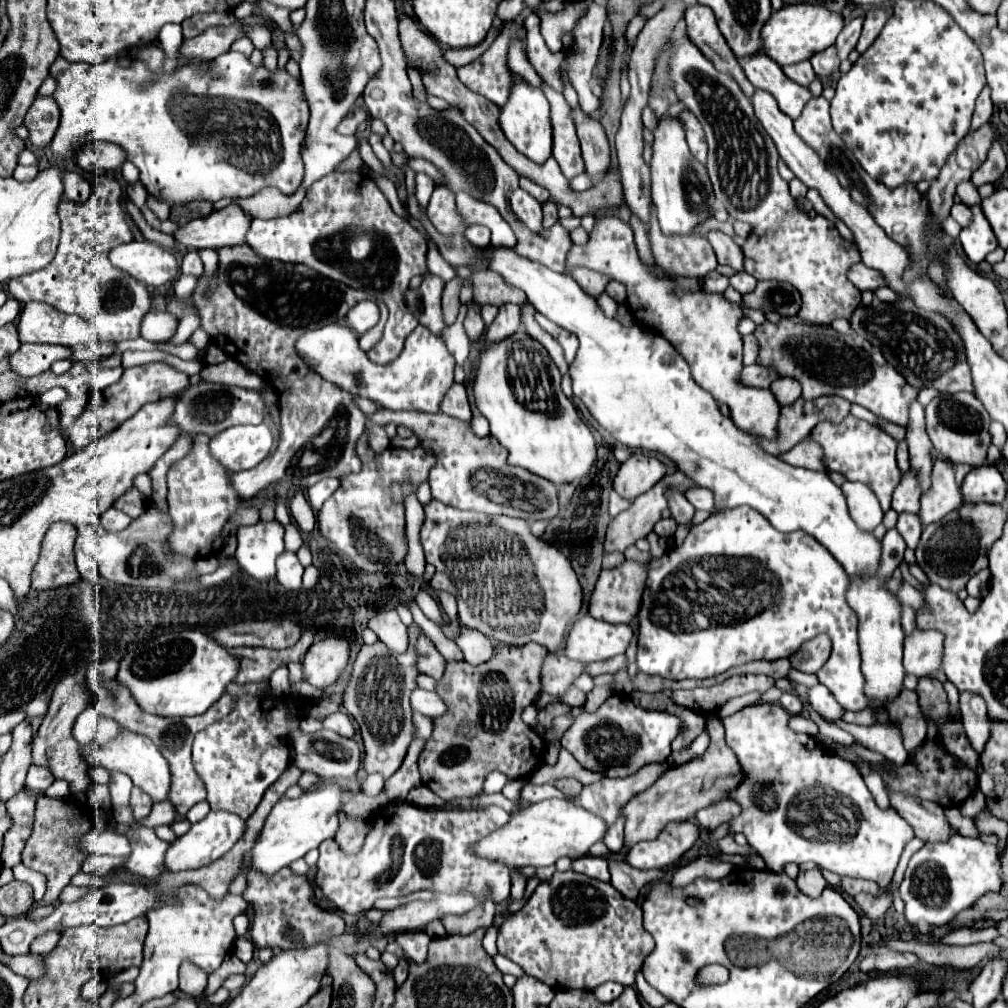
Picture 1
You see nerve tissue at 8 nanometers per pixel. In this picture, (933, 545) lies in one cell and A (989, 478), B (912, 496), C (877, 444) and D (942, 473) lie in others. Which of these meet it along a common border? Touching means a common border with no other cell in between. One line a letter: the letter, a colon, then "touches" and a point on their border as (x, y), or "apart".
A: touches (982, 502)
B: apart
C: apart
D: touches (943, 516)

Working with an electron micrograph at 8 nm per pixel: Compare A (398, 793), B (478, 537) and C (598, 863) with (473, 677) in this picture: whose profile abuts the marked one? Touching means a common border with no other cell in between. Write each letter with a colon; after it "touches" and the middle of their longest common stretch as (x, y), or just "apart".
A: touches (417, 762)
B: touches (524, 644)
C: apart

